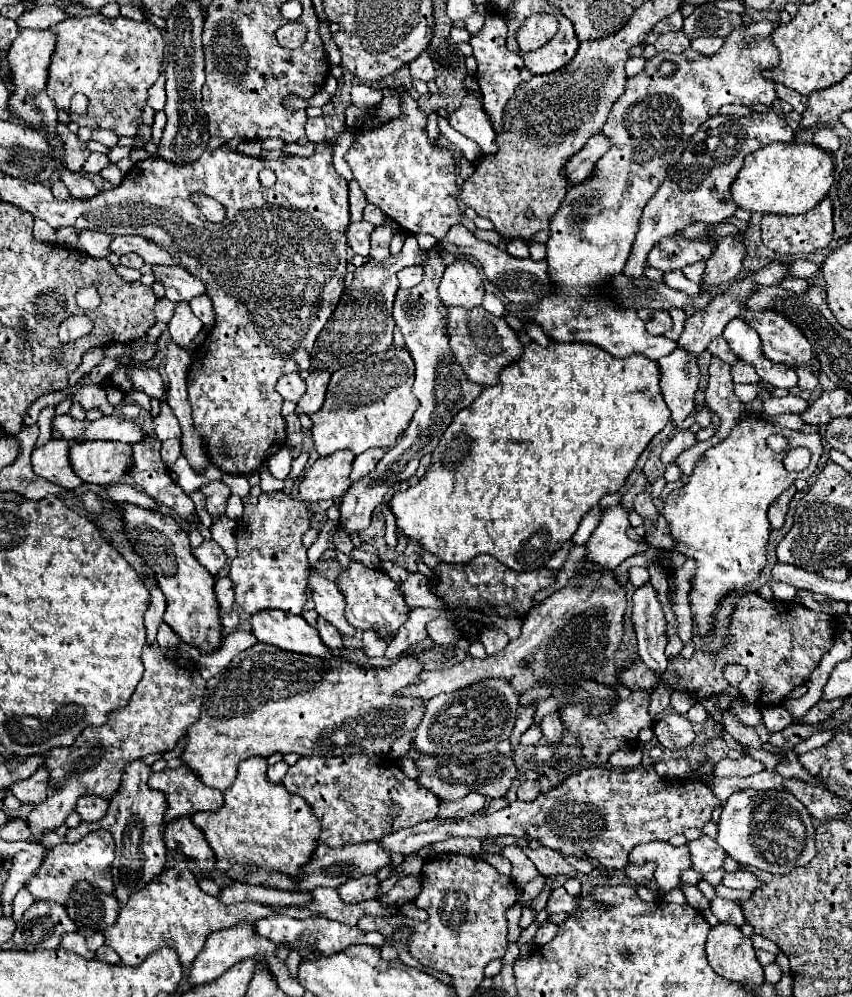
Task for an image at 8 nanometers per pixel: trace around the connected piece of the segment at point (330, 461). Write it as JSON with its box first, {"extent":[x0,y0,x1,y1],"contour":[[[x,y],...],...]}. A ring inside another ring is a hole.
{"extent":[299,451,355,503],"contour":[[[337,451],[327,457],[319,457],[305,473],[299,485],[299,497],[305,503],[317,503],[321,499],[335,499],[343,495],[351,481],[351,463],[355,455],[351,451]]]}

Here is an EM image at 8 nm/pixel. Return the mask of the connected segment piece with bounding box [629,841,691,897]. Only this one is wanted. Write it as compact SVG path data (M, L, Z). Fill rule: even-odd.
M651 841L635 847L629 853L631 863L645 863L645 861L655 861L657 871L655 871L655 881L657 881L657 893L659 897L665 897L671 893L675 887L679 887L679 873L683 869L691 867L689 859L689 847L673 847L671 843L663 841Z

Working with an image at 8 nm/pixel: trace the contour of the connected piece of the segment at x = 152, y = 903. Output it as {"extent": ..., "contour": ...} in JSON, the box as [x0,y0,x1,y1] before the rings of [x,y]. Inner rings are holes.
{"extent":[103,864,321,967],"contour":[[[176,864],[165,868],[159,877],[151,879],[149,885],[143,889],[137,889],[131,893],[131,899],[127,905],[119,909],[119,917],[115,925],[107,927],[103,931],[105,945],[117,951],[123,965],[137,967],[147,955],[157,951],[159,947],[171,947],[177,951],[179,961],[189,967],[197,953],[203,949],[203,943],[211,931],[227,929],[237,925],[239,921],[253,921],[259,917],[269,915],[287,915],[295,919],[307,919],[307,917],[319,917],[321,913],[301,907],[281,907],[275,909],[271,905],[257,905],[257,903],[235,903],[235,905],[223,905],[219,897],[207,895],[201,891],[197,877],[187,865]]]}

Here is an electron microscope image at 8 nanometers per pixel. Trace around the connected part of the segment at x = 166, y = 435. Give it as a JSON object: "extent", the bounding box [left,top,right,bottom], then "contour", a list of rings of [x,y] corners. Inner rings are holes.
{"extent":[153,401,181,441],"contour":[[[165,401],[161,403],[159,415],[153,417],[153,429],[155,429],[155,435],[159,437],[159,441],[173,439],[173,437],[181,437],[179,421],[177,421],[177,417],[173,415],[171,407],[169,407]]]}

